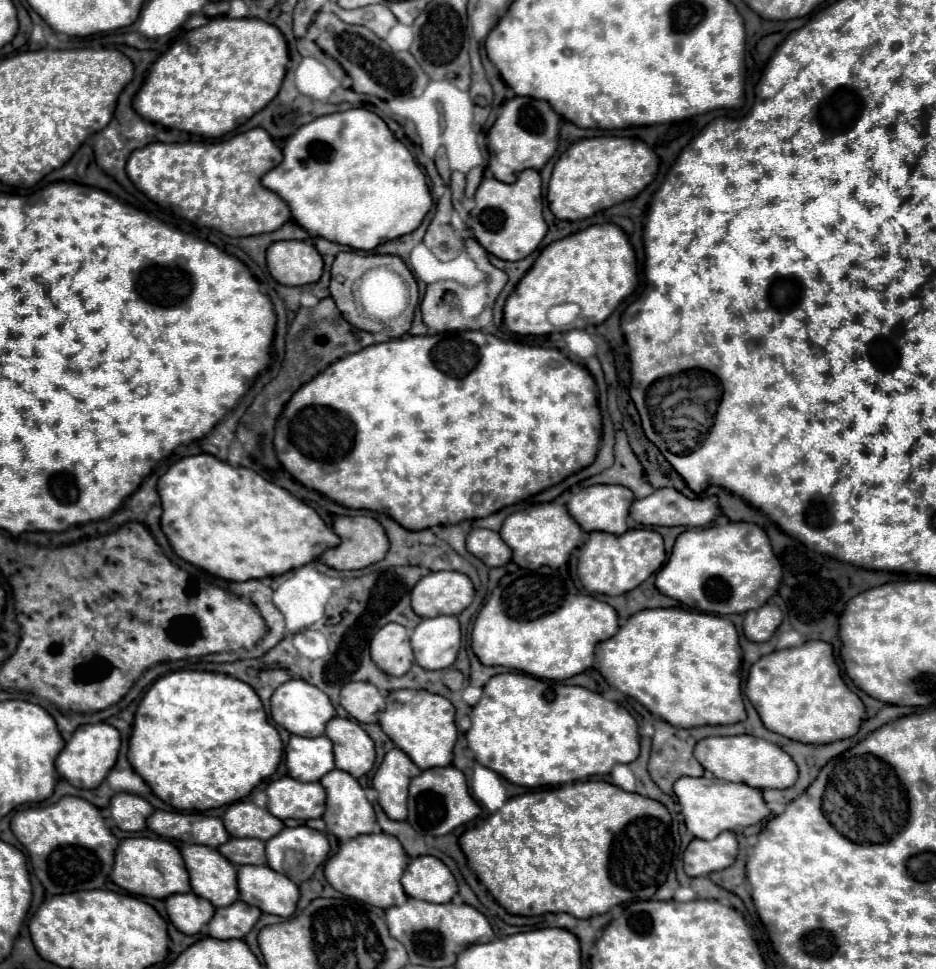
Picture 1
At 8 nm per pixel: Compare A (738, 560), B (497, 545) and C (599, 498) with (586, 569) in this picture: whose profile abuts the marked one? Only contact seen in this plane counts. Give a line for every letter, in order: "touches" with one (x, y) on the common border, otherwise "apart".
A: touches (662, 565)
B: apart
C: touches (608, 532)

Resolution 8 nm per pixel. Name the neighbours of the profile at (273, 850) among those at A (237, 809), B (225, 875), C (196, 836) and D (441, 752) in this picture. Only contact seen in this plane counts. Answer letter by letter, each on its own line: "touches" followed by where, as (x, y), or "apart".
A: touches (274, 835)
B: apart
C: apart
D: apart

